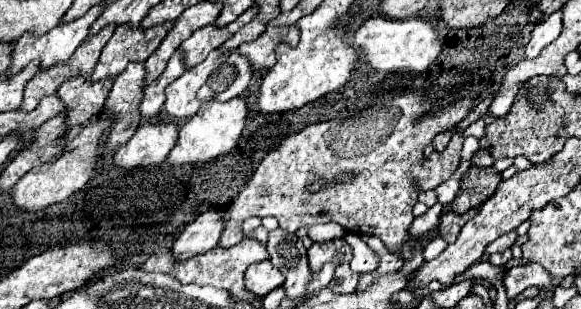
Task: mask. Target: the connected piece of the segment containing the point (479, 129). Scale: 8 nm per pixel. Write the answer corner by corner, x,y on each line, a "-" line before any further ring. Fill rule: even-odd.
481,117
481,119
477,119
473,125
469,125
465,131
463,131
463,135
467,137
467,135
473,135
473,137
477,137
477,139
481,139
485,133
485,125
491,121
491,117
489,119
485,119
485,117

